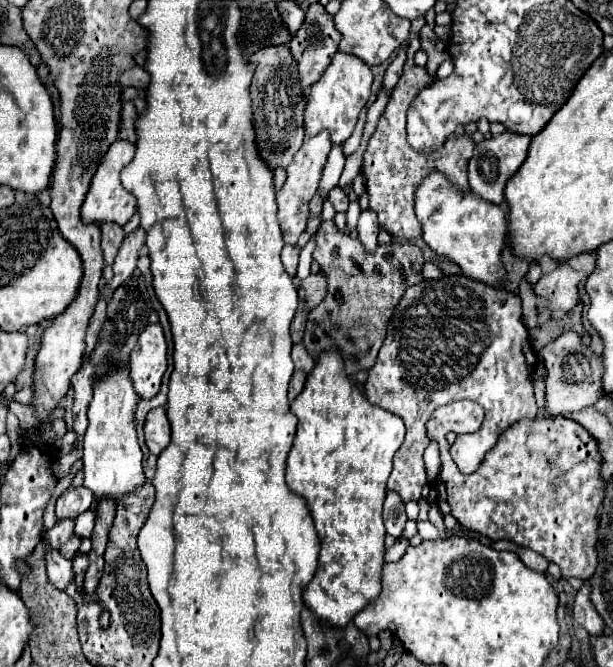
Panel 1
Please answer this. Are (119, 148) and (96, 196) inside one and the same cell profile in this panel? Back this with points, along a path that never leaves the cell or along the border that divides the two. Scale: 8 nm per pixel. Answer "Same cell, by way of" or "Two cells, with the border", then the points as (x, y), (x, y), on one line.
Same cell, by way of (106, 172)

